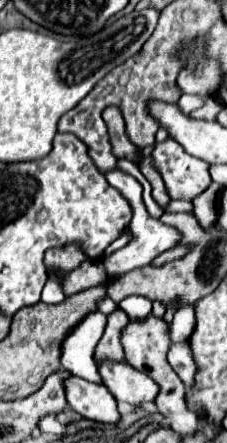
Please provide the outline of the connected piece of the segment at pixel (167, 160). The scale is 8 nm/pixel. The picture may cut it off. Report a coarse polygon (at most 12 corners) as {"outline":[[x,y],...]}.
{"outline":[[173,138],[153,154],[173,200],[211,184],[209,164]]}

